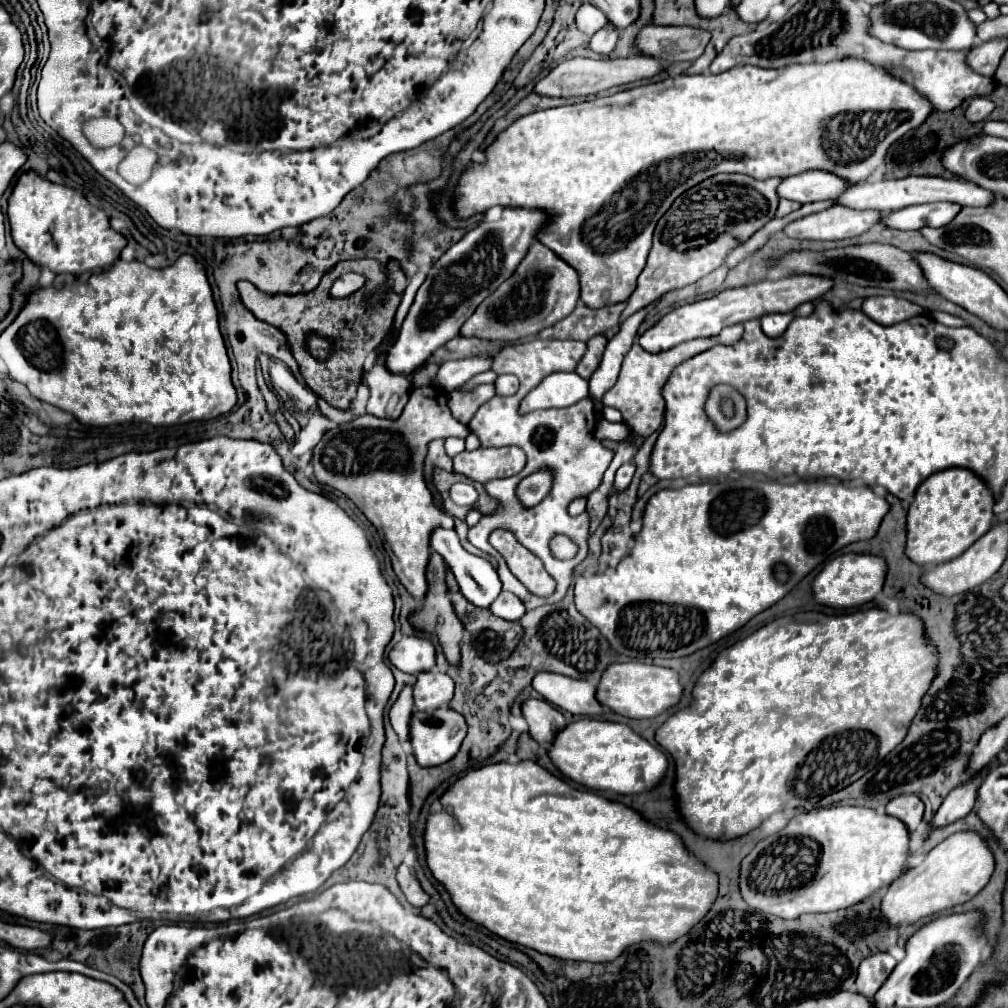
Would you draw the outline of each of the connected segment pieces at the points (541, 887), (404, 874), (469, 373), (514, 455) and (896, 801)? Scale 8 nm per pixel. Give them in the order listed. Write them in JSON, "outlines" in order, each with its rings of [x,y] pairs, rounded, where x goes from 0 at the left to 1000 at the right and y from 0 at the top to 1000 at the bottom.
{"outlines":[[[[518,754],[514,758],[496,756],[468,764],[460,772],[452,774],[444,782],[444,786],[437,792],[437,796],[440,804],[437,808],[425,810],[423,817],[423,855],[431,871],[442,879],[442,883],[448,889],[448,895],[466,913],[478,917],[480,921],[484,921],[486,925],[494,927],[500,933],[530,940],[538,946],[560,952],[603,954],[611,952],[611,948],[615,948],[619,940],[625,940],[635,935],[647,933],[649,937],[663,938],[669,937],[673,931],[677,931],[679,925],[683,925],[683,921],[690,917],[690,913],[696,913],[698,905],[702,905],[702,901],[706,901],[706,897],[710,895],[710,881],[712,881],[710,867],[704,861],[698,861],[698,857],[694,857],[694,853],[690,853],[690,849],[685,847],[679,833],[671,825],[647,817],[645,813],[637,812],[633,804],[603,794],[597,788],[585,784],[571,784],[532,756],[526,754]]],[[[399,857],[399,859],[395,861],[393,871],[395,871],[395,877],[397,877],[397,881],[399,881],[399,885],[401,885],[401,889],[403,889],[403,893],[405,893],[407,897],[411,897],[411,899],[421,899],[421,897],[425,897],[427,889],[421,885],[421,881],[419,881],[417,875],[415,875],[415,871],[411,871],[407,859]]],[[[474,353],[474,355],[462,355],[462,357],[450,357],[450,359],[440,359],[435,367],[433,379],[437,385],[442,389],[458,383],[464,375],[468,375],[474,369],[482,369],[488,363],[488,355]]],[[[504,442],[504,444],[474,444],[474,446],[468,446],[468,448],[460,446],[460,448],[456,448],[450,454],[450,466],[454,470],[460,470],[462,474],[478,478],[478,480],[482,480],[484,476],[490,476],[490,474],[510,472],[518,464],[520,464],[520,448],[516,444],[512,444],[512,442]]],[[[903,788],[903,790],[889,790],[889,792],[885,792],[885,794],[881,796],[879,808],[893,812],[893,813],[901,819],[901,823],[907,825],[909,819],[913,817],[913,813],[915,813],[917,796],[915,796],[909,788]]]]}

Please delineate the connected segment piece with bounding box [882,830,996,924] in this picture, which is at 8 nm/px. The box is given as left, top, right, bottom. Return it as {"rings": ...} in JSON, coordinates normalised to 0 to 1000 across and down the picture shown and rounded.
{"rings":[[[952,823],[933,835],[913,859],[903,861],[895,871],[881,879],[879,889],[875,891],[875,907],[883,917],[903,917],[921,907],[956,897],[980,877],[986,857],[986,847],[978,833],[966,823]]]}

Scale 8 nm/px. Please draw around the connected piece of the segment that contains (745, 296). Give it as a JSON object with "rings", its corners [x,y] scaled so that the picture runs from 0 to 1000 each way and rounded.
{"rings":[[[788,272],[788,274],[774,276],[774,278],[758,278],[758,280],[750,280],[744,284],[718,288],[706,296],[698,296],[694,300],[681,302],[677,306],[667,308],[653,321],[643,325],[633,335],[633,341],[641,349],[647,349],[647,351],[659,349],[663,345],[669,345],[671,341],[681,339],[681,337],[710,333],[716,325],[726,323],[726,321],[734,321],[734,319],[740,319],[746,315],[756,315],[758,312],[764,312],[764,310],[784,310],[798,300],[808,300],[808,298],[815,296],[825,284],[827,284],[825,276],[806,274],[806,272]]]}

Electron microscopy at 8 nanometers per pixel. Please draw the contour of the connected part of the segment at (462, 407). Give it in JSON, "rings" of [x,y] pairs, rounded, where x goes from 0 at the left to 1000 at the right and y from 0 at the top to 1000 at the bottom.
{"rings":[[[480,381],[474,383],[472,387],[464,389],[464,391],[456,391],[456,389],[448,389],[444,395],[444,405],[450,415],[460,422],[464,422],[467,415],[476,405],[476,401],[480,401],[482,397],[486,397],[490,393],[490,381]]]}

